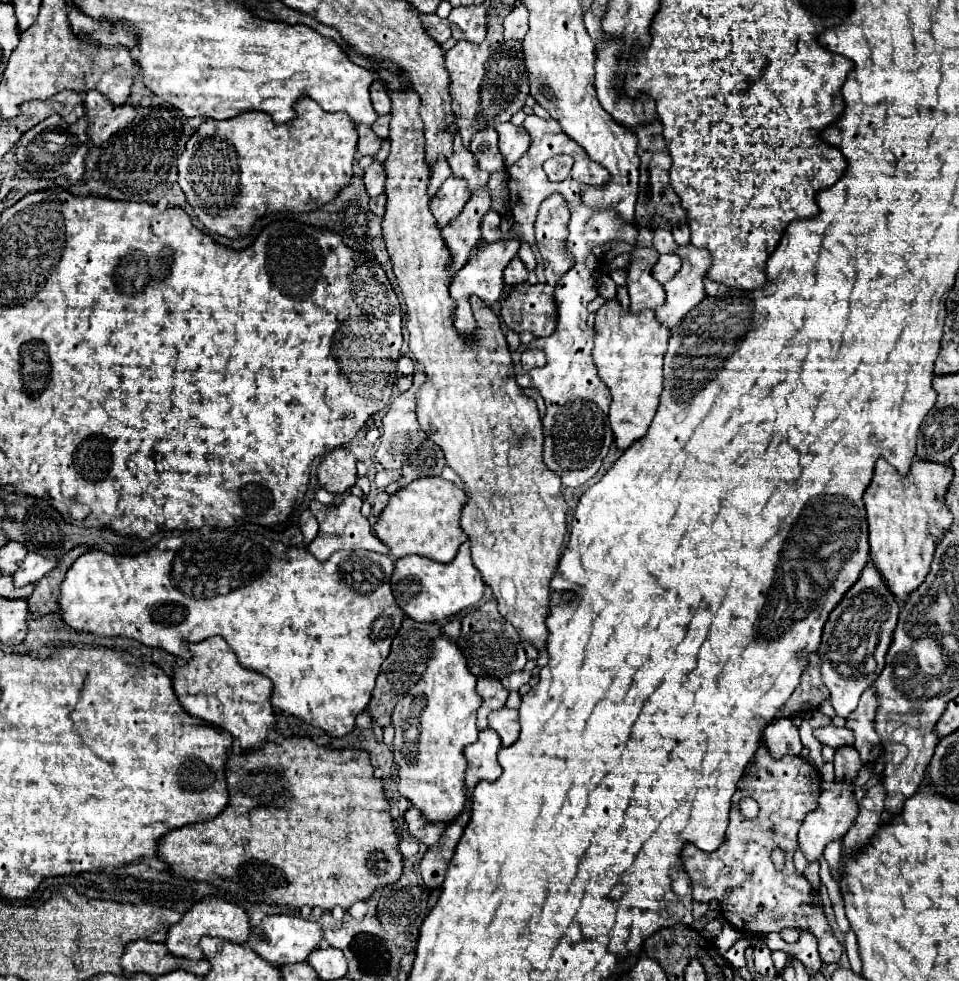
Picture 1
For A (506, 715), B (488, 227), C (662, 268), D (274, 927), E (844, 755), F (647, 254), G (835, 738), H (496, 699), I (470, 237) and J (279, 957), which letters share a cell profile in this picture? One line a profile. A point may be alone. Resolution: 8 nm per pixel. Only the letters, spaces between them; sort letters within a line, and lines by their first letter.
A
B
C
D J
E
F
G
H
I

